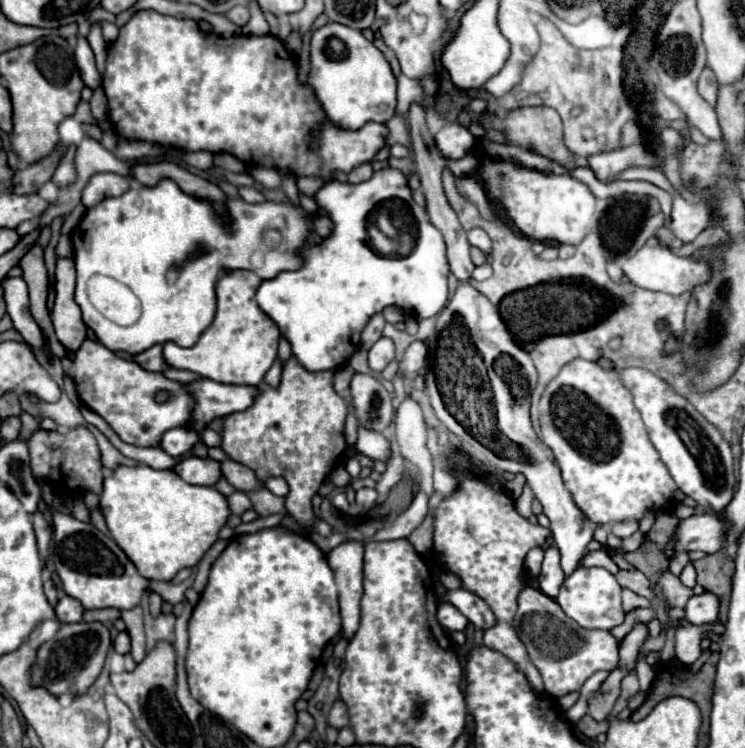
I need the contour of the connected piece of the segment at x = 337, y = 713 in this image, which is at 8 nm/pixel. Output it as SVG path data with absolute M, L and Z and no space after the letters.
M341 700L333 704L333 708L331 708L331 712L329 712L329 718L327 718L327 722L329 722L329 726L333 726L335 730L341 730L341 728L345 728L345 726L349 724L347 706L345 706Z

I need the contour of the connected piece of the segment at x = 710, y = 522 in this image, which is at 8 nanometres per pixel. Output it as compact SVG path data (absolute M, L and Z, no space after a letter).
M713 512L695 514L681 520L675 526L675 532L671 534L673 556L681 552L693 552L693 550L703 550L707 554L719 552L725 530L727 530L727 524L723 516Z

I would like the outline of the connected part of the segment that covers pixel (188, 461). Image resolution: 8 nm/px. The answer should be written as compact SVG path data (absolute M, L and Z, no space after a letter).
M185 458L175 468L175 474L179 474L189 484L201 484L201 486L215 486L215 482L223 476L221 474L221 462L213 458Z

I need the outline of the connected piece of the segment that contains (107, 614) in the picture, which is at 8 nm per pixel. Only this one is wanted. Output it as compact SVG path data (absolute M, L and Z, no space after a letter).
M101 608L101 610L87 610L83 620L85 622L115 622L121 616L115 608Z

